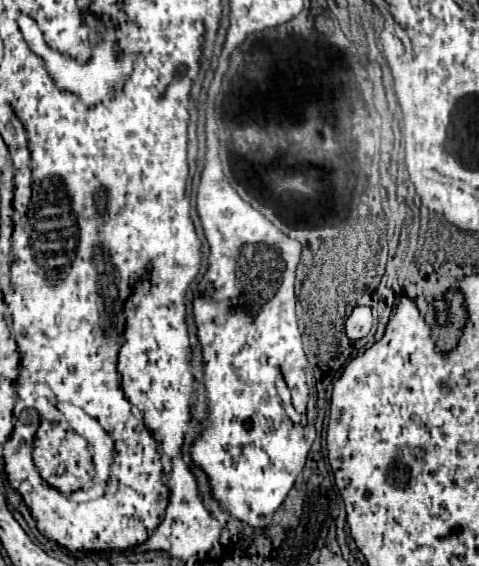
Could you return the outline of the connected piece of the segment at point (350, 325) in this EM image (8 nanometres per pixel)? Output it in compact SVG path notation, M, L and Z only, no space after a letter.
M355 307L353 313L347 319L347 335L349 339L361 339L367 337L371 331L371 309L369 307Z

